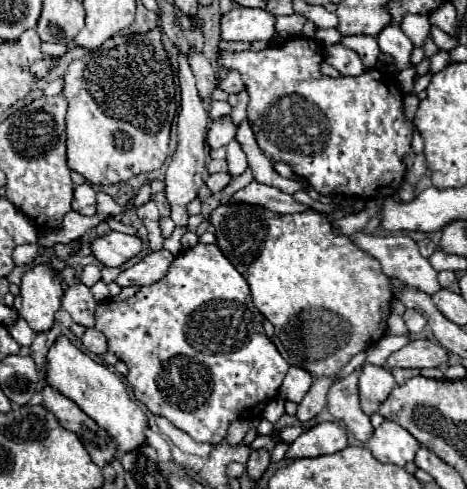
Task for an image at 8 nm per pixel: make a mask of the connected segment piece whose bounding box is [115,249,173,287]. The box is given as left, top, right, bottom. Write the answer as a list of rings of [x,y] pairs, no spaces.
[[[161,249],[157,253],[149,253],[147,257],[143,257],[139,263],[135,263],[133,267],[125,269],[119,273],[119,277],[115,279],[115,283],[119,287],[143,287],[143,285],[151,285],[159,279],[165,277],[169,265],[173,261],[173,255],[167,249]]]

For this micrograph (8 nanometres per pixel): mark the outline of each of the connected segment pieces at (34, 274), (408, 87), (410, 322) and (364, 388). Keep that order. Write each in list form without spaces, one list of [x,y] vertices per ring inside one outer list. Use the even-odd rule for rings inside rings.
[[[51,263],[33,265],[21,277],[21,311],[19,315],[37,331],[47,331],[53,325],[55,311],[61,307],[63,287]]]
[[[403,69],[399,75],[397,75],[397,81],[401,85],[401,91],[405,95],[409,95],[413,91],[413,85],[415,85],[415,69]]]
[[[405,309],[405,313],[403,313],[403,321],[405,321],[405,325],[409,327],[411,333],[419,333],[419,331],[427,325],[425,317],[423,317],[419,311],[415,311],[415,309]]]
[[[365,363],[359,377],[359,397],[361,397],[361,409],[367,415],[373,415],[379,405],[389,397],[389,393],[395,387],[395,379],[389,369]]]

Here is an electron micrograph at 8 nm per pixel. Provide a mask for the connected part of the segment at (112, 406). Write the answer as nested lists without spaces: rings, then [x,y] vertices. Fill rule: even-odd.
[[[57,337],[47,353],[47,367],[45,367],[47,385],[59,391],[61,395],[75,401],[83,413],[87,413],[99,427],[103,427],[115,441],[119,453],[133,451],[145,443],[145,429],[147,429],[147,415],[141,407],[131,399],[127,385],[119,373],[111,367],[93,361],[87,353],[77,349],[67,337]]]

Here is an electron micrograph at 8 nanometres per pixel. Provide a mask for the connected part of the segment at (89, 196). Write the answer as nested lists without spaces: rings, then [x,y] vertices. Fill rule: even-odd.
[[[89,183],[75,187],[71,205],[73,205],[73,211],[77,211],[81,215],[95,215],[95,191],[93,191],[93,187]]]

